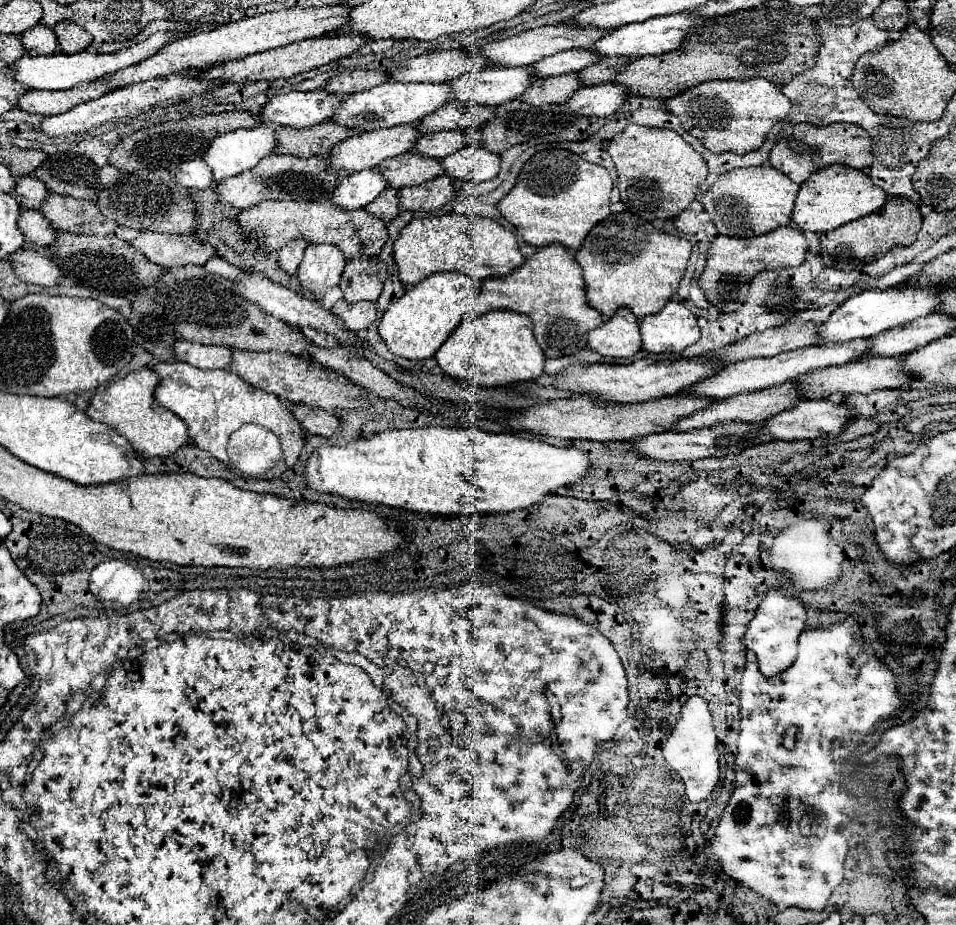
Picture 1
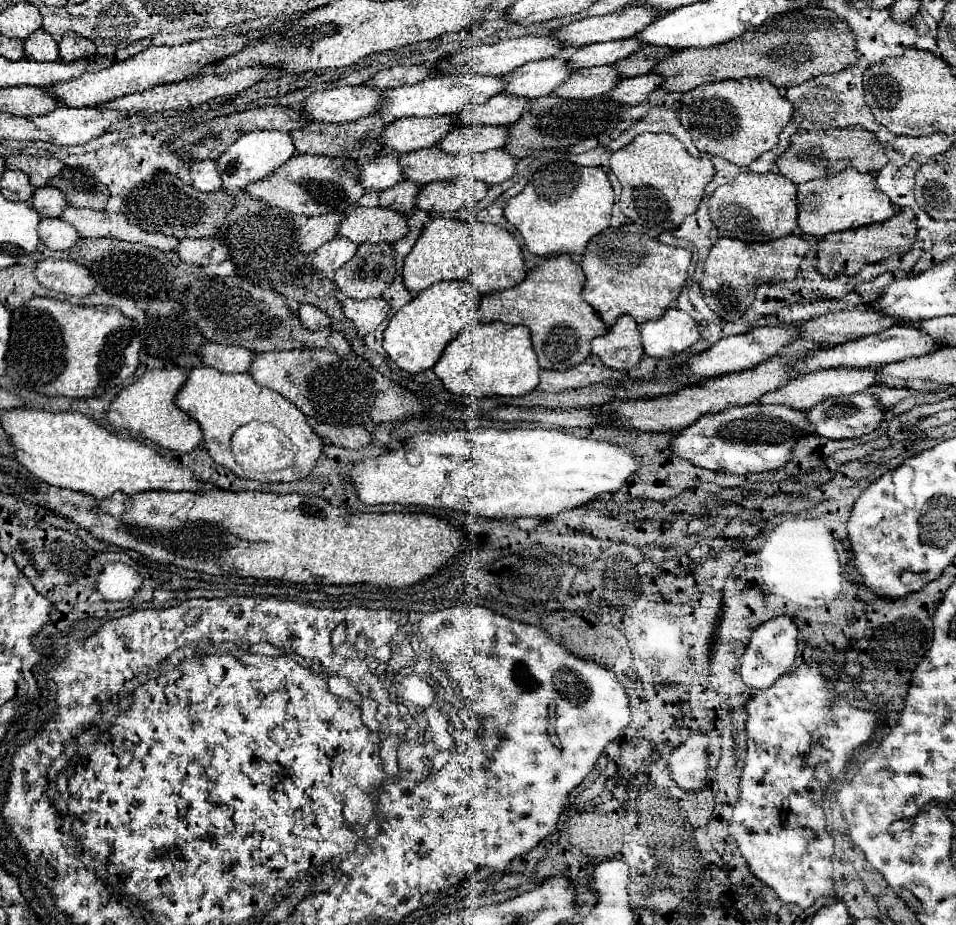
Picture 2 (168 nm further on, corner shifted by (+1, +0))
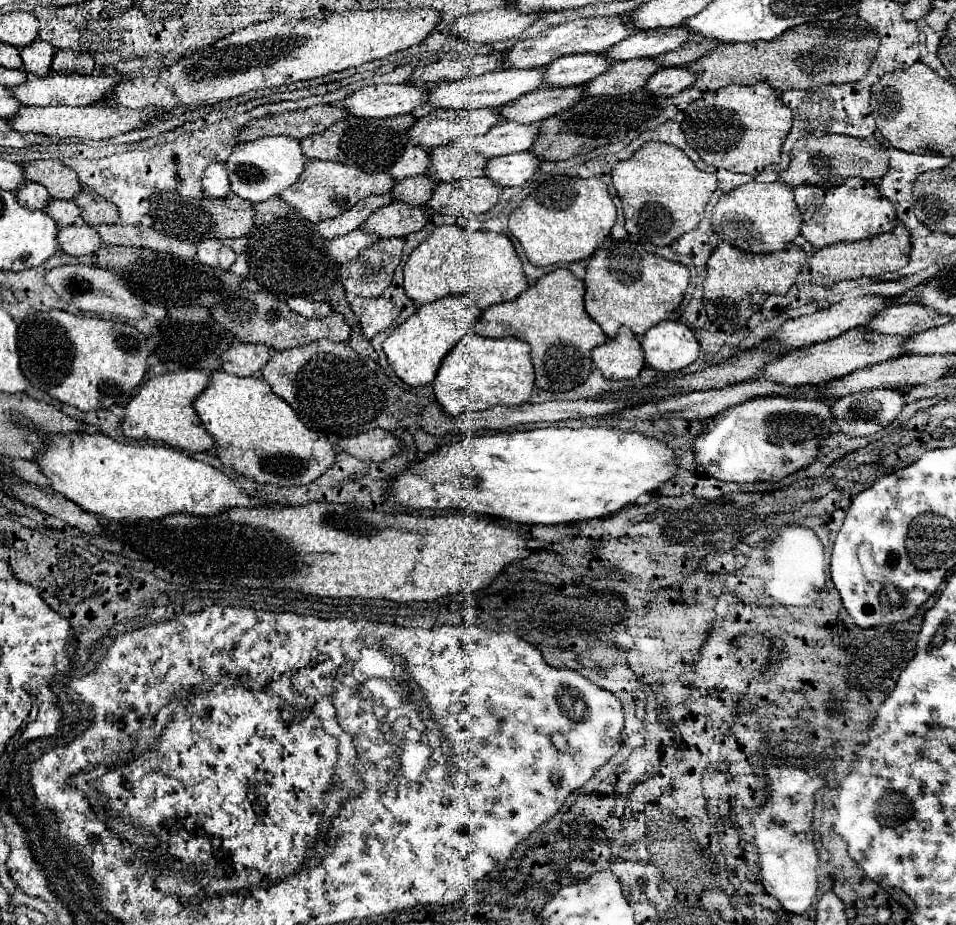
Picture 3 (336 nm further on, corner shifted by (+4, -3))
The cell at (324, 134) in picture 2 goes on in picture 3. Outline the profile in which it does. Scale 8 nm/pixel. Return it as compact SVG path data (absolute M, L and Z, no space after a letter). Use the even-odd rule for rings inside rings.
M347 116L347 120L341 120L327 128L325 134L315 134L305 140L301 140L301 148L307 158L317 160L333 160L343 164L357 164L361 170L367 172L381 172L389 170L401 152L409 144L409 128L415 124L415 116L393 116L393 118L355 118ZM401 130L401 134L399 134Z

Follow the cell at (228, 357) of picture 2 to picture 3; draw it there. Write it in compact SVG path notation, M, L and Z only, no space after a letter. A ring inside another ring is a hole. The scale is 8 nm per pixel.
M237 344L225 352L223 370L235 376L255 376L271 360L271 348L265 344Z

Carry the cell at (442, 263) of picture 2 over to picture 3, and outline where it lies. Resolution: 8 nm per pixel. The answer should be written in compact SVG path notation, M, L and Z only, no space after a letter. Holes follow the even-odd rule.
M439 226L421 242L405 264L405 294L415 304L435 302L453 294L467 294L487 310L493 304L511 302L529 288L521 260L505 234L471 232L461 226Z

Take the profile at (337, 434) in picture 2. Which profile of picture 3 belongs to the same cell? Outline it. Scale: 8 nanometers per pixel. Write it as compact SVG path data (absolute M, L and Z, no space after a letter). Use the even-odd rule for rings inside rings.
M369 430L365 434L359 434L355 438L343 438L339 442L339 448L357 460L367 462L381 462L387 460L403 450L403 442L397 440L387 430Z

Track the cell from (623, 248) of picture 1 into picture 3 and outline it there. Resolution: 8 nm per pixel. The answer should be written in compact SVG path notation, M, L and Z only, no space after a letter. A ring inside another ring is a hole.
M613 242L607 248L599 248L595 256L587 262L587 276L585 276L585 310L587 314L603 328L609 338L617 336L619 326L627 326L633 334L643 336L651 326L667 320L671 312L681 304L683 294L689 286L689 268L677 262L669 262L661 256L645 252L639 244L633 242Z

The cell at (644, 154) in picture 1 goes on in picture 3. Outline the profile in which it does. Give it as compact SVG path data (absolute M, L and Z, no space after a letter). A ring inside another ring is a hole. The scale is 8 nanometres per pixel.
M649 142L629 160L617 162L613 184L625 212L625 230L653 246L669 246L685 232L691 232L703 220L705 206L717 188L715 174L699 170L683 150Z

